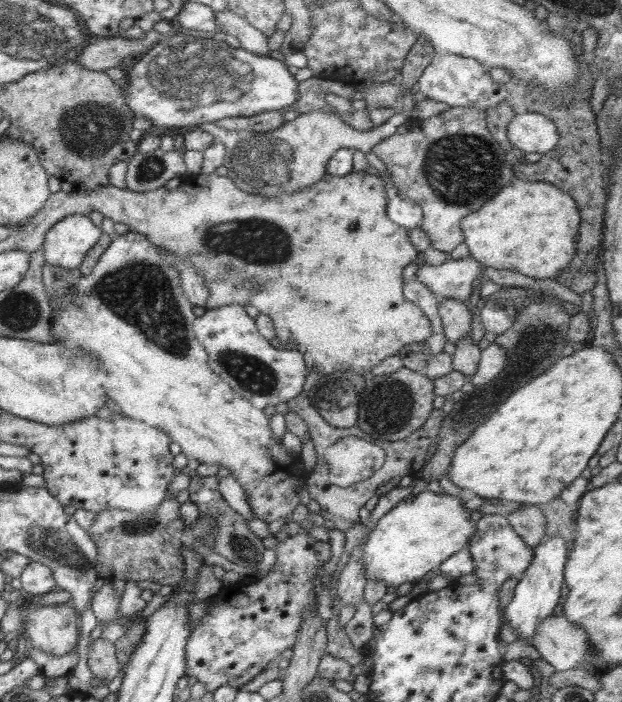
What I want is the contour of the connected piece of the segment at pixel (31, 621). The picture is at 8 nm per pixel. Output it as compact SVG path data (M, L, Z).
M70 604L34 606L24 622L23 633L32 641L34 649L57 658L78 646L80 617Z

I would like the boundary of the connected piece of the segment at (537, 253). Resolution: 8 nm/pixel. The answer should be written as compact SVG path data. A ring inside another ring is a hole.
M515 179L510 186L504 186L498 194L490 198L490 202L486 202L486 206L482 206L482 208L474 212L474 214L468 214L468 216L462 218L460 224L462 235L464 235L464 243L466 243L466 246L470 249L472 258L478 263L482 264L485 268L514 270L514 272L520 272L520 274L524 274L524 276L530 276L530 278L535 279L560 279L560 274L564 272L568 264L572 262L572 258L576 256L577 240L575 239L578 237L578 228L580 228L580 211L578 211L575 200L567 192L546 182L522 181L519 179Z

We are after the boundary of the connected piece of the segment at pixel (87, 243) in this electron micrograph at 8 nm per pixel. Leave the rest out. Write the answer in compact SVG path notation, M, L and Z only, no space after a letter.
M89 215L64 217L47 230L42 249L45 262L68 270L78 269L102 233L102 227L94 224Z

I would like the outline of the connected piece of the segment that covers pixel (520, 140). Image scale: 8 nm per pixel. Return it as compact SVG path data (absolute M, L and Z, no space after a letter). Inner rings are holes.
M537 111L510 114L507 124L508 143L521 153L554 151L559 142L557 126Z

